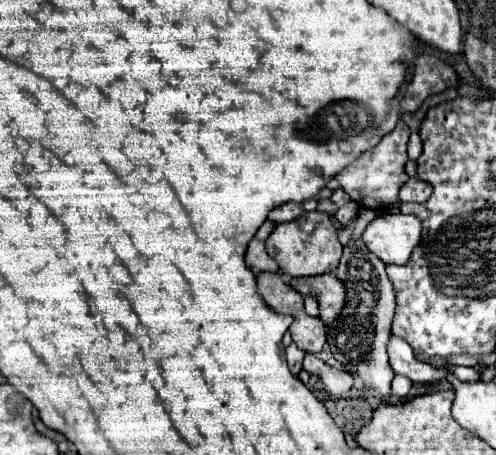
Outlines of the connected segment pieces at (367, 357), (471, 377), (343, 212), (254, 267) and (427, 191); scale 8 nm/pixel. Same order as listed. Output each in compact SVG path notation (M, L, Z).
M362 238L350 240L344 246L344 254L336 276L344 282L348 292L348 306L340 318L328 326L328 346L334 358L344 366L346 372L352 372L354 378L360 378L364 384L364 394L386 402L390 396L390 382L394 372L388 364L388 340L390 340L390 322L396 308L396 294L392 282L386 276L386 264L372 252L368 252Z
M456 366L456 368L452 368L452 374L454 374L460 382L478 382L478 380L480 380L478 370L468 368L468 366Z
M350 202L350 204L342 206L342 208L338 208L338 212L334 214L334 218L336 218L340 224L346 226L346 224L356 216L356 210L358 210L358 206L356 206L354 202Z
M252 238L246 250L246 264L254 274L260 274L264 270L268 272L278 272L278 264L272 260L272 256L268 256L266 246L260 238Z
M410 178L400 190L402 202L426 202L430 196L432 196L432 184L420 178Z

